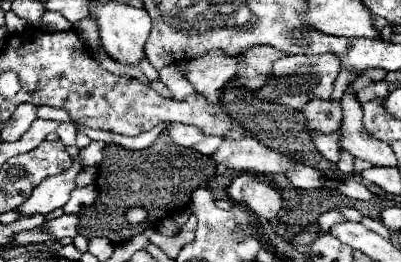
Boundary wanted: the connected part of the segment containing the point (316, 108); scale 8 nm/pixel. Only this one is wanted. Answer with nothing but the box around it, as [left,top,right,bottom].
[302,101,342,133]

